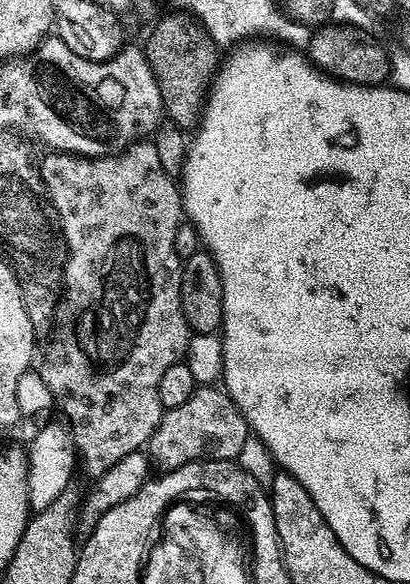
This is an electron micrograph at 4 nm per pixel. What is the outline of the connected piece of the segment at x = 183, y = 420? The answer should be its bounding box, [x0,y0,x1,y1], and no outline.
[148,388,248,471]

